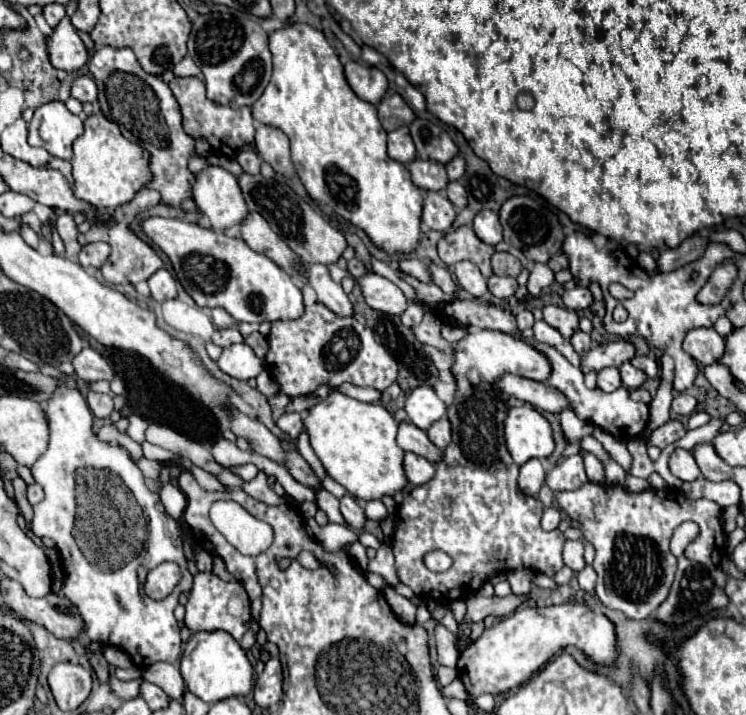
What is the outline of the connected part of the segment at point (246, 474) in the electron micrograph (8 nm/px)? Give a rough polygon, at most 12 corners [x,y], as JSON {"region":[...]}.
{"region":[[251,463],[231,467],[233,473],[245,481],[252,480],[259,472]]}

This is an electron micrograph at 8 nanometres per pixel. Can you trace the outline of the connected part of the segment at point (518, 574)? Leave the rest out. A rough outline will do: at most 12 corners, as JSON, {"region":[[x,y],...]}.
{"region":[[528,569],[508,573],[514,595],[528,595],[532,573]]}

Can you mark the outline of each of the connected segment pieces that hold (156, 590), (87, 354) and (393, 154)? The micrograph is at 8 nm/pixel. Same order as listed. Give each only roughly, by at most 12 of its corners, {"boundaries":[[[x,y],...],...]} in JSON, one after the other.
{"boundaries":[[[177,564],[150,569],[144,593],[166,599],[180,583]],[[92,347],[72,359],[84,381],[110,381],[114,371]],[[406,125],[388,133],[388,155],[402,165],[416,159]]]}

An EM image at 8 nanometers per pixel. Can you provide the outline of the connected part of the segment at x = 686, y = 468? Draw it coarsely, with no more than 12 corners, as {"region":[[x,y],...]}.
{"region":[[676,449],[670,455],[670,471],[680,481],[700,477],[692,453]]}

